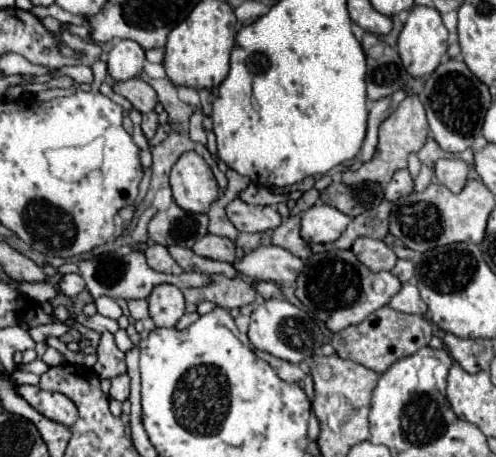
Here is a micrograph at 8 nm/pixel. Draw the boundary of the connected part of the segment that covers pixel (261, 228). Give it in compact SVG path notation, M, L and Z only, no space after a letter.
M235 198L227 206L227 216L239 232L267 232L281 224L281 216L271 206L251 206Z

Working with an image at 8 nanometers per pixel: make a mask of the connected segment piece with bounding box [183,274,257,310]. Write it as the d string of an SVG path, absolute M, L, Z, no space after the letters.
M211 276L213 284L205 288L189 288L183 290L183 296L189 304L199 304L203 300L209 300L221 308L241 308L245 304L255 302L257 292L245 278L225 278L225 276Z

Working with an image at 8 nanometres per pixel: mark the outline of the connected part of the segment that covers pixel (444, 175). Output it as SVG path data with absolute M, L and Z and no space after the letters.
M453 158L453 160L439 160L435 174L439 178L439 184L447 186L451 192L457 194L467 182L467 172L469 172L469 166L463 160Z

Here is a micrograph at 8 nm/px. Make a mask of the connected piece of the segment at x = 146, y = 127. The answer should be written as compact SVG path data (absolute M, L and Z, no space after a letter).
M147 112L147 114L143 114L143 124L141 124L141 128L143 128L143 134L145 134L147 138L153 138L153 136L155 136L157 126L159 126L159 122L157 122L157 112Z

